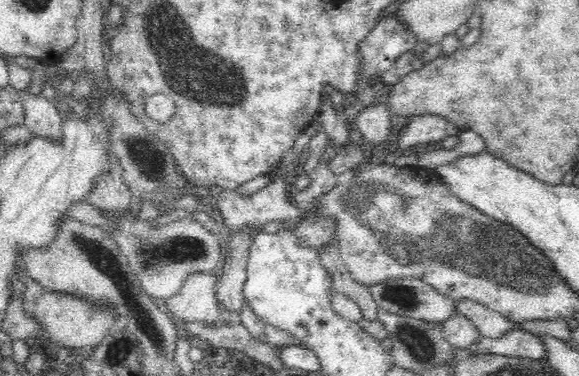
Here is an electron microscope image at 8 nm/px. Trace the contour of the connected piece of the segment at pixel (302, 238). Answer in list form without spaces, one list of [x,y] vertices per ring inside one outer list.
[[[325,216],[317,222],[303,219],[297,225],[292,225],[293,232],[301,244],[318,250],[323,244],[327,244],[331,239],[335,239],[337,222],[333,216]]]

